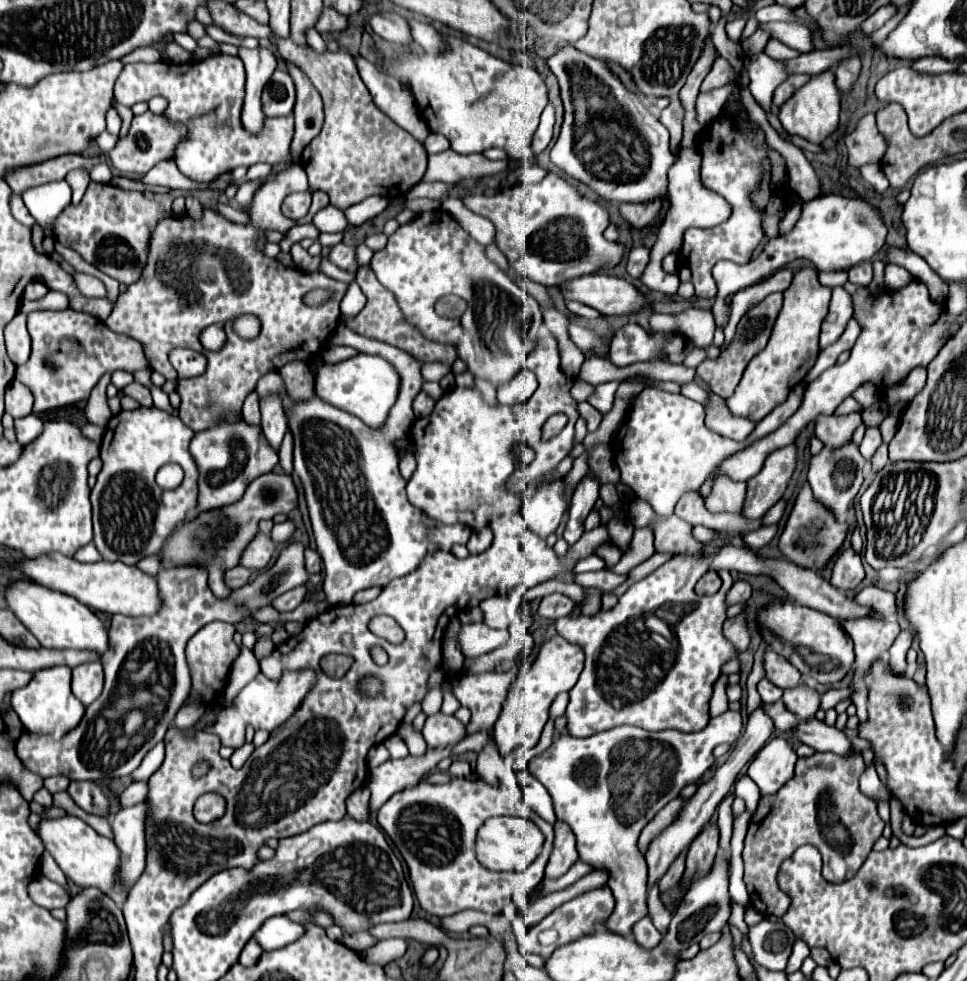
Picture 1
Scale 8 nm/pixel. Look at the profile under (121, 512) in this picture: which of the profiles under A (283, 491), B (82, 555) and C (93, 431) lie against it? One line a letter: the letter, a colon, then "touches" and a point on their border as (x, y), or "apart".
A: touches (174, 529)
B: touches (97, 550)
C: touches (102, 435)

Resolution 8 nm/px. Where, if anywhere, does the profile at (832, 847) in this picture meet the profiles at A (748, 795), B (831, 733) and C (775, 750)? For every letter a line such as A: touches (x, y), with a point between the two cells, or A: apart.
A: touches (756, 807)
B: touches (838, 754)
C: touches (785, 782)

